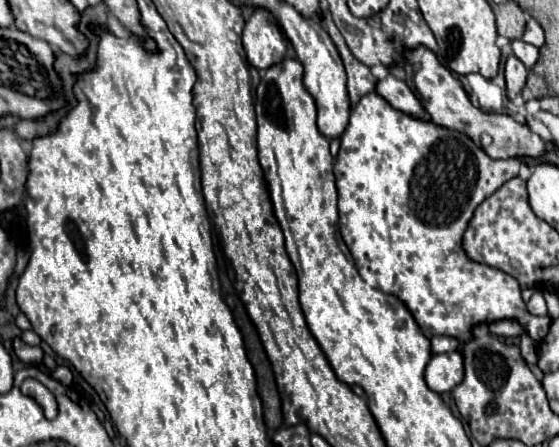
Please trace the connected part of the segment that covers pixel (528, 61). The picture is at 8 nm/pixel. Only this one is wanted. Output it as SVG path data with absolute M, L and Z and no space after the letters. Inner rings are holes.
M513 41L513 55L523 61L523 65L527 69L531 69L535 63L537 63L537 57L539 57L539 49L529 45L529 43L523 43L523 41Z

